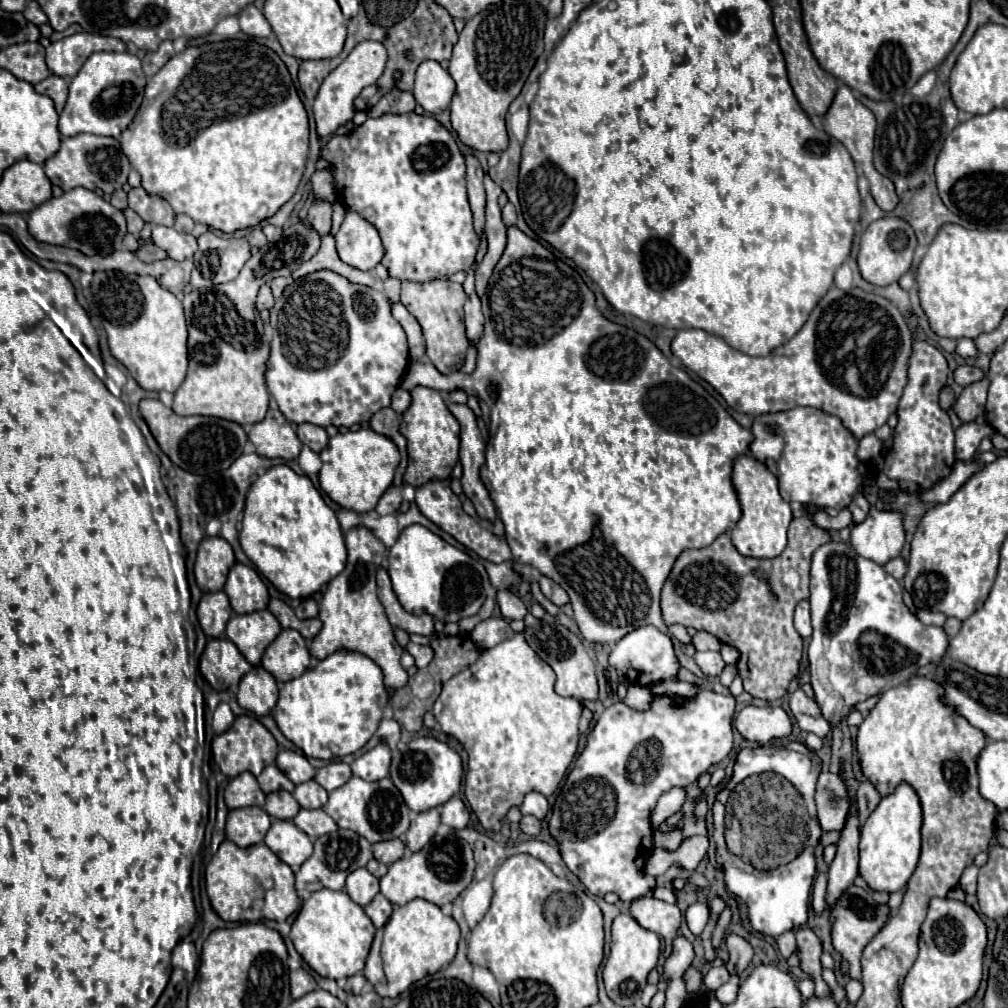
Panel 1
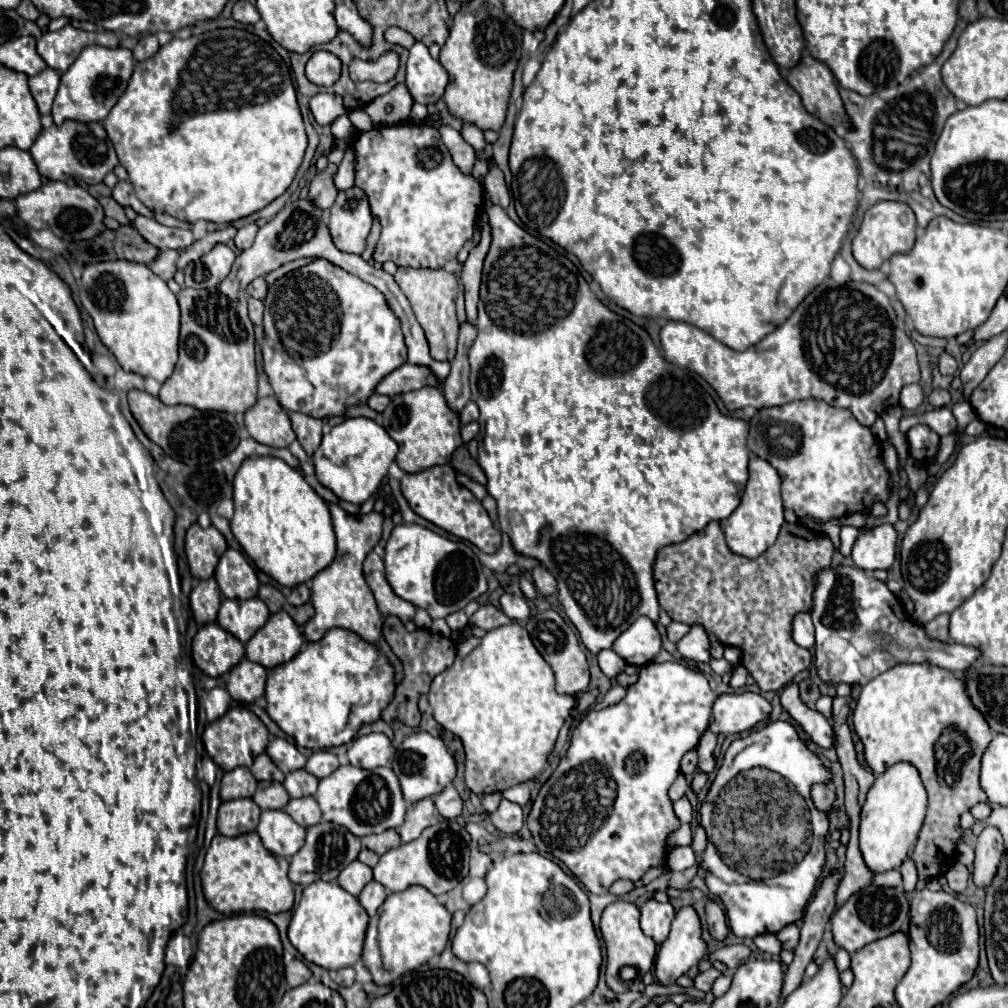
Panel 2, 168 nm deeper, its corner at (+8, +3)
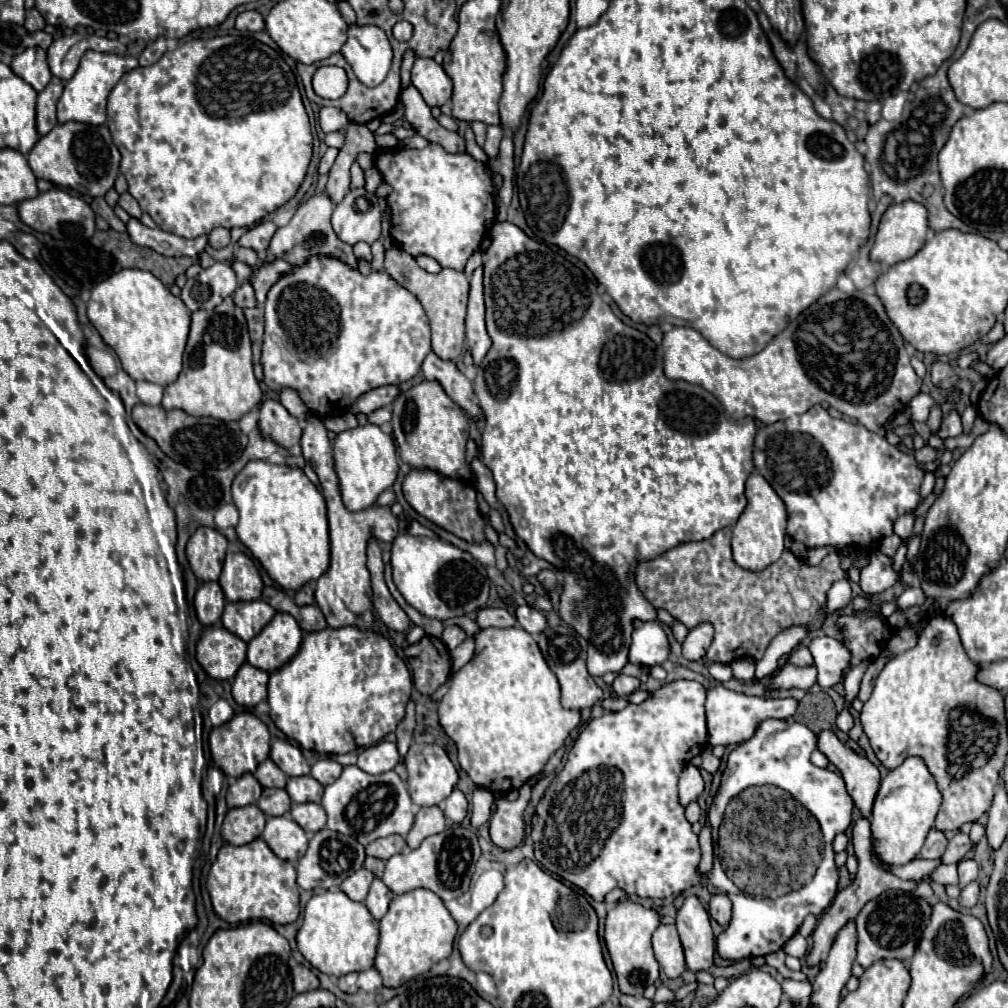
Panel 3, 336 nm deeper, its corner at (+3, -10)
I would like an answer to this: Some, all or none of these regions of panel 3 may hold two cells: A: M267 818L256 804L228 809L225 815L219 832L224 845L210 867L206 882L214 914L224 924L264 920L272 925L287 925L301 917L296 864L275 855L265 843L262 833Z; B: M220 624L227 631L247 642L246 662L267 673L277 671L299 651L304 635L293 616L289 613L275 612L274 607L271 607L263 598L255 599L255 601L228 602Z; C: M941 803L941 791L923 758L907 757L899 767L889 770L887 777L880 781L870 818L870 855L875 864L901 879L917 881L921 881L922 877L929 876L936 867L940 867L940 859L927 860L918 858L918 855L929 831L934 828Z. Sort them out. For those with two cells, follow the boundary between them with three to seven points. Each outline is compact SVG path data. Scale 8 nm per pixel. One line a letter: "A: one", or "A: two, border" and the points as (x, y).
A: two, border (261, 836), (257, 836), (250, 842), (238, 845), (224, 842)
B: two, border (276, 612), (261, 628), (247, 642)
C: two, border (873, 849), (882, 861), (890, 864), (904, 864), (917, 858)

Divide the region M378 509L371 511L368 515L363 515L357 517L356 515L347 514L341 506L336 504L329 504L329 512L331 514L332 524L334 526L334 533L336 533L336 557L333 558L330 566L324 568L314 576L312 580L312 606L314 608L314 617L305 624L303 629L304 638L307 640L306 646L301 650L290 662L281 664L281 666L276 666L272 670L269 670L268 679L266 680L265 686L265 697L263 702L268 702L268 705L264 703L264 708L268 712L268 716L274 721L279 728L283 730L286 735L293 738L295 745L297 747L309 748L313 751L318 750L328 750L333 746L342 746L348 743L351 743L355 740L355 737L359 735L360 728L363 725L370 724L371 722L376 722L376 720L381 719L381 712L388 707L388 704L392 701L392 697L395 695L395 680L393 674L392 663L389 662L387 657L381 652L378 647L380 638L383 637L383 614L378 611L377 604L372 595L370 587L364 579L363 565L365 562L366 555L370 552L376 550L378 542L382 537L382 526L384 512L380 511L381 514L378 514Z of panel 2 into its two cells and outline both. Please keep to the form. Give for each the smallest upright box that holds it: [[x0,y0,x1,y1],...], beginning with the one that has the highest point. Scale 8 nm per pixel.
[[304,504,384,647],[263,628,395,751]]

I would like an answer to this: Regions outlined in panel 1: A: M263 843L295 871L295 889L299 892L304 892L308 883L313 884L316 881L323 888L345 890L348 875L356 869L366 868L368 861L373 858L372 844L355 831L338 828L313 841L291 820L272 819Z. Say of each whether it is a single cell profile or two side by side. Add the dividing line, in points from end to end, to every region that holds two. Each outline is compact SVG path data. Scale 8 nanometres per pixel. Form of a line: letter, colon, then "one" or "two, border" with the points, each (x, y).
A: two, border (314, 841), (311, 853), (295, 871)

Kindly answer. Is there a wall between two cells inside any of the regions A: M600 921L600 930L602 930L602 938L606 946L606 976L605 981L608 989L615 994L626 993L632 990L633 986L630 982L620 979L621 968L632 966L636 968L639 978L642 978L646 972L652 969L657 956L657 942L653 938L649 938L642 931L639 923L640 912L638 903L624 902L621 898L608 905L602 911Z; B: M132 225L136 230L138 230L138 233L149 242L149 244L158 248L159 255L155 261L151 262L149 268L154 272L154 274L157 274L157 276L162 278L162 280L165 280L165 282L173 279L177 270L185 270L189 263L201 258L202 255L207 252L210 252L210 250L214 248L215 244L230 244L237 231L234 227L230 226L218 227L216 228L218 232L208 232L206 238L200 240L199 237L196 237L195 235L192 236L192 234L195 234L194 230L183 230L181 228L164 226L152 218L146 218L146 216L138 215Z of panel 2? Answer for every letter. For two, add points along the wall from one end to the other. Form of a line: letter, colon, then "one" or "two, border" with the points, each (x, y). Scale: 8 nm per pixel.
A: one
B: two, border (196, 237), (185, 247), (166, 248), (159, 251)

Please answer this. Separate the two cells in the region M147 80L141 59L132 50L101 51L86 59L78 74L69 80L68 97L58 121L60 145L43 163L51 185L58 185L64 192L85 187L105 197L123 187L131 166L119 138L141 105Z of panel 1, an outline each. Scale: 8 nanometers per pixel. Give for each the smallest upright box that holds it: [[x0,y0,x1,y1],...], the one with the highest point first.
[[58,50,147,138],[43,133,131,197]]

